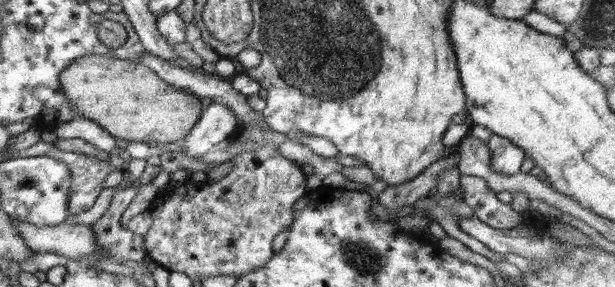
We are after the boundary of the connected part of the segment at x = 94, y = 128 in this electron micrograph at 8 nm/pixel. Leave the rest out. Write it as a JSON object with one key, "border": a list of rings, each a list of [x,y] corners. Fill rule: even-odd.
{"border":[[[79,116],[66,124],[54,126],[53,131],[58,138],[80,138],[90,142],[93,146],[106,152],[110,156],[110,163],[116,166],[117,169],[128,164],[117,154],[117,149],[121,145],[120,141],[111,136],[106,130],[103,130],[102,126],[88,118]]]}

